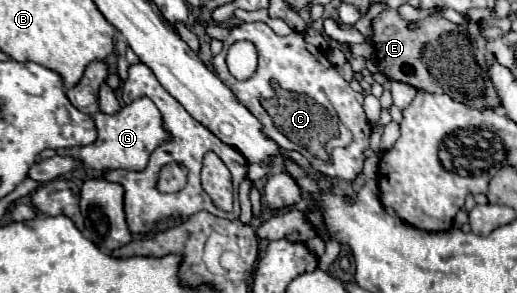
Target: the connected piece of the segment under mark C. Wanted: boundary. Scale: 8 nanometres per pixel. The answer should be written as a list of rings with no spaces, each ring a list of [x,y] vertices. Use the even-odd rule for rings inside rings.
[[[236,22],[224,48],[212,58],[214,70],[230,86],[236,98],[264,124],[264,134],[282,150],[298,150],[312,168],[328,178],[352,182],[364,166],[364,150],[370,146],[370,122],[366,120],[360,92],[354,92],[340,72],[328,62],[322,50],[304,42],[298,32],[278,36],[264,22]],[[248,40],[258,48],[258,70],[244,82],[232,78],[226,68],[226,52],[238,42]]]

